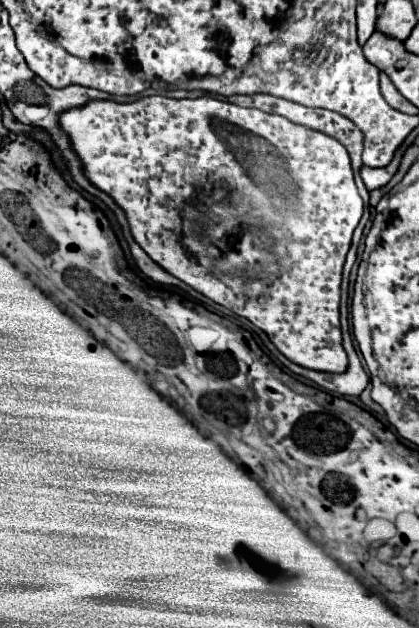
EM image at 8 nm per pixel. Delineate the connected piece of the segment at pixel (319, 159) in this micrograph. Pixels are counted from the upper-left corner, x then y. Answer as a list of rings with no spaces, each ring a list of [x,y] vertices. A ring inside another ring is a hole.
[[[144,97],[132,103],[90,101],[86,107],[66,111],[60,117],[60,125],[70,135],[72,147],[76,149],[78,157],[84,163],[86,177],[98,189],[112,195],[112,199],[124,209],[134,239],[160,267],[164,267],[180,281],[188,283],[198,293],[206,295],[208,299],[216,301],[218,305],[230,311],[236,311],[238,315],[246,317],[250,323],[266,331],[276,349],[282,355],[286,355],[292,363],[326,373],[346,371],[348,357],[342,345],[340,313],[338,313],[340,281],[354,229],[362,217],[362,197],[356,189],[350,157],[342,143],[320,131],[296,125],[284,117],[270,115],[258,109],[244,109],[212,97],[198,97],[198,99]],[[194,183],[214,183],[216,189],[218,183],[222,183],[224,187],[230,189],[230,193],[238,193],[247,200],[252,200],[253,206],[273,211],[270,218],[266,219],[268,226],[261,228],[263,237],[262,239],[258,237],[258,245],[254,241],[254,233],[244,233],[240,245],[228,249],[224,263],[226,267],[222,265],[222,269],[232,273],[232,269],[246,269],[248,263],[260,263],[260,265],[274,263],[276,259],[270,255],[272,239],[270,237],[266,239],[264,236],[268,231],[272,236],[279,235],[278,238],[286,242],[286,255],[290,259],[290,265],[272,275],[274,279],[264,275],[262,277],[264,291],[258,297],[250,299],[244,297],[242,293],[234,293],[232,287],[228,287],[222,279],[208,273],[194,255],[186,255],[180,225],[182,225],[182,205],[188,201],[196,203],[195,208],[200,212],[198,232],[207,242],[218,242],[218,239],[226,241],[226,237],[238,235],[242,227],[246,227],[242,219],[236,215],[236,211],[228,205],[226,191],[216,193],[210,202],[208,200],[205,202],[202,201],[202,191],[198,191]],[[284,223],[288,223],[290,235],[280,232]]]

